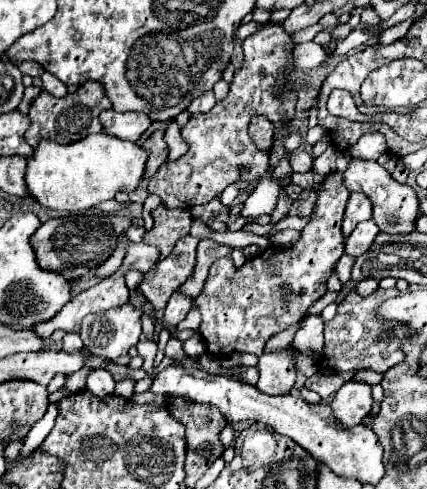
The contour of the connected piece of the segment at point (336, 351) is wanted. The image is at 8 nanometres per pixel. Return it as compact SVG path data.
M351 290L345 300L337 308L337 316L325 324L325 348L321 358L321 368L339 370L353 370L353 368L369 368L375 372L387 372L391 366L403 360L401 340L408 337L408 328L397 322L380 322L376 318L376 311L380 304L389 298L392 290L377 290L367 298L359 296Z

